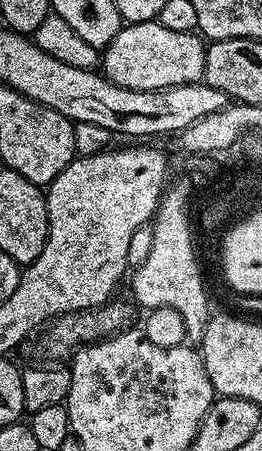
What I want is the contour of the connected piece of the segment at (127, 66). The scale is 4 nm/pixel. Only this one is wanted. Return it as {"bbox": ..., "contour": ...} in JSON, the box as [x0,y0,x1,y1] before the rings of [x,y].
{"bbox":[101,20,207,91],"contour":[[[159,20],[124,24],[121,31],[101,53],[101,72],[108,81],[117,87],[125,87],[129,91],[157,91],[165,87],[178,85],[197,85],[203,81],[205,71],[205,55],[207,45],[198,32],[169,31],[169,27],[161,27]]]}

